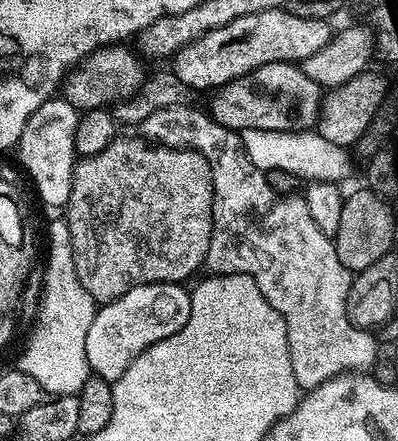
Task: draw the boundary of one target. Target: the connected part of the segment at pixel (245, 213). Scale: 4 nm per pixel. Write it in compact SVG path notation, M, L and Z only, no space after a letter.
M183 105L178 107L160 109L156 113L152 113L150 117L146 117L138 126L139 138L153 145L162 147L172 147L179 151L196 151L197 154L204 158L208 163L210 177L212 178L212 232L210 233L210 249L206 260L206 267L213 275L249 275L252 280L258 285L258 289L262 293L262 297L268 303L274 305L274 309L282 317L282 321L286 321L286 337L288 338L288 348L290 349L290 365L294 369L294 381L297 388L311 389L322 385L328 379L333 379L339 375L349 373L364 373L369 370L368 366L376 359L376 339L371 334L371 330L363 327L355 327L348 320L346 313L346 301L350 293L350 285L354 278L353 272L346 269L346 265L342 265L342 261L338 261L338 253L336 252L335 242L330 238L330 235L323 232L318 224L312 219L308 212L308 207L305 200L298 194L296 195L278 195L274 188L268 184L269 176L263 171L257 170L247 155L242 150L242 139L239 134L230 129L226 129L222 125L218 125L212 120L211 114L200 111L195 111L191 105Z

